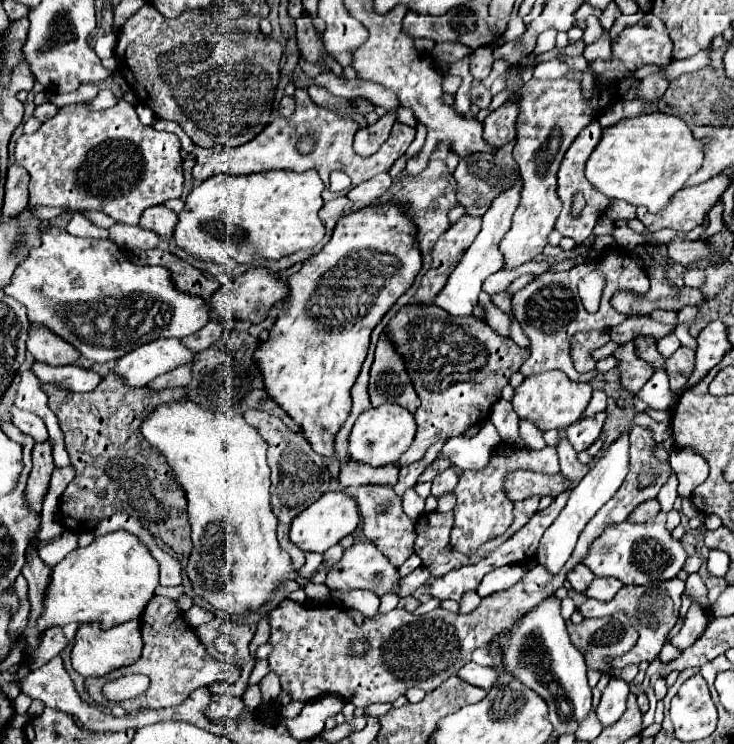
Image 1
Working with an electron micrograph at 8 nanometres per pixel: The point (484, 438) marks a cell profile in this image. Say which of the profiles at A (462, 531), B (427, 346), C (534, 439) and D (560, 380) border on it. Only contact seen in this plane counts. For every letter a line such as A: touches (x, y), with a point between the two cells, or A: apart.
A: touches (485, 464)
B: touches (452, 436)
C: apart
D: apart

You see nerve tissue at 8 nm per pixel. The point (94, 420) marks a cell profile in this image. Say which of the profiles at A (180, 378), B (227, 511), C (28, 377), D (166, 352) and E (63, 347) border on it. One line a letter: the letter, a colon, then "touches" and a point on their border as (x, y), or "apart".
A: touches (156, 389)
B: touches (171, 474)
C: touches (58, 424)
D: touches (128, 384)
E: apart

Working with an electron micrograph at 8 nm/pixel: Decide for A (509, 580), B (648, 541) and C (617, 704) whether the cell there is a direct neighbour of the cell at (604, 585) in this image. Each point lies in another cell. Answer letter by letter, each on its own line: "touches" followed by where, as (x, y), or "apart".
A: apart
B: touches (611, 576)
C: apart

